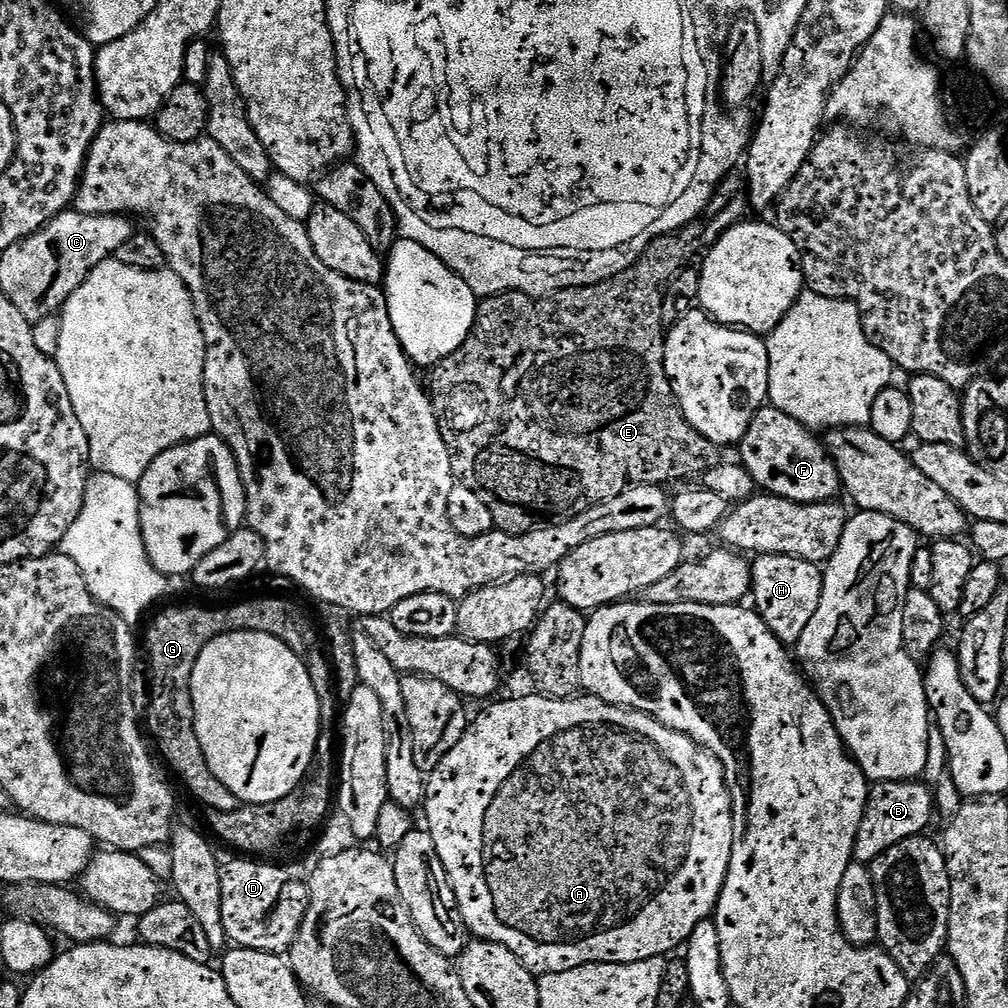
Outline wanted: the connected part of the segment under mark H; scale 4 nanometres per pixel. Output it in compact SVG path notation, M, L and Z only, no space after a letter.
M782 554L756 556L751 561L752 584L750 600L766 626L786 646L795 646L802 638L802 630L814 618L824 589L824 574L819 564L811 564L802 558L790 558Z

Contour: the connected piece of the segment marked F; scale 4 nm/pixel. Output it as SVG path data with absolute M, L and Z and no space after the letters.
M765 406L759 408L754 414L746 434L740 439L738 460L743 464L744 469L752 475L756 485L765 493L803 504L817 504L823 500L835 501L837 499L836 491L839 493L842 488L840 475L825 441L823 444L816 436L819 435L813 429L809 428L807 424L798 422L790 414L771 406Z

